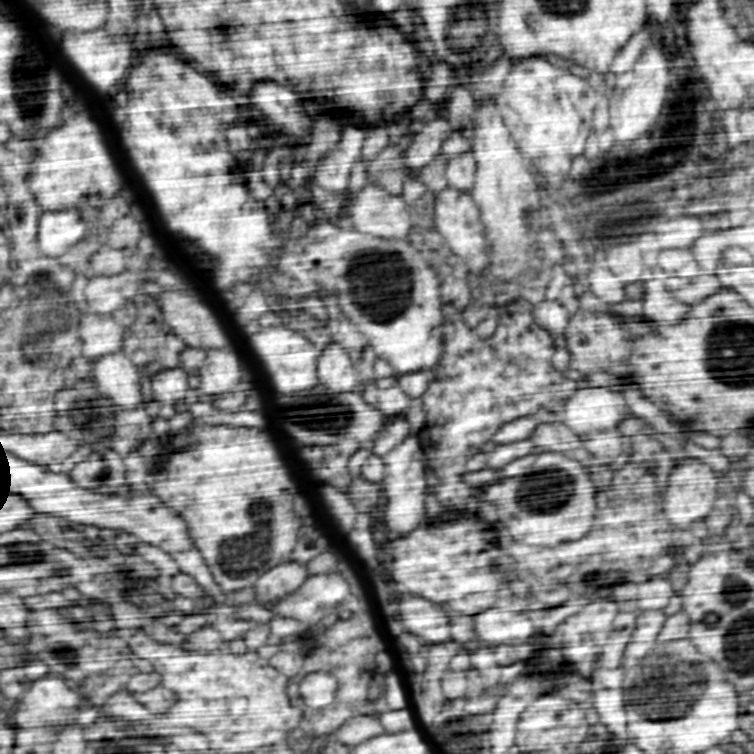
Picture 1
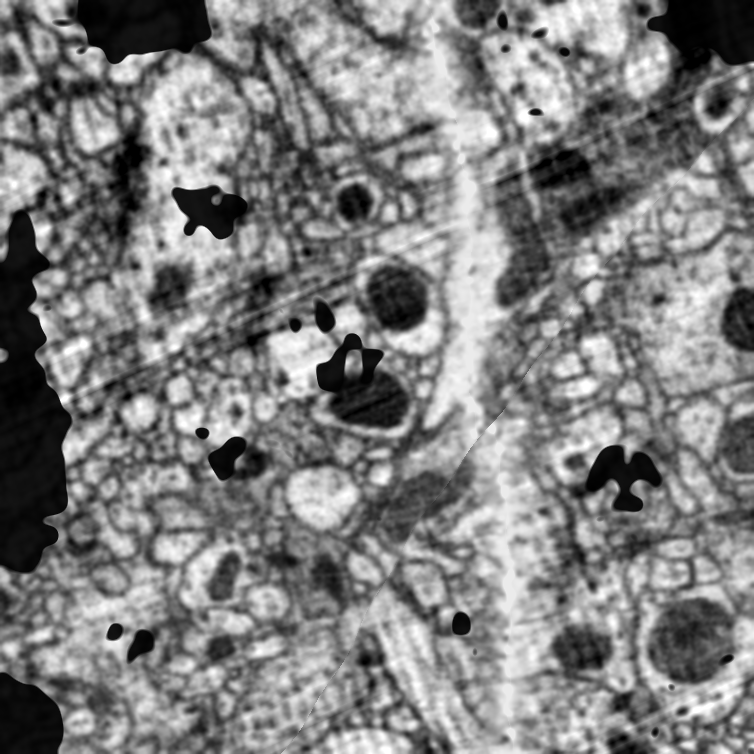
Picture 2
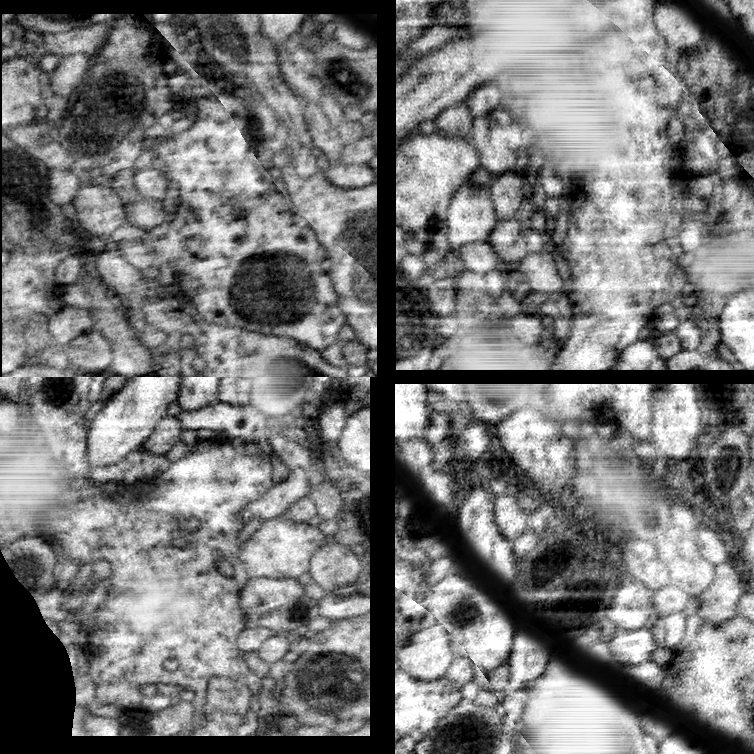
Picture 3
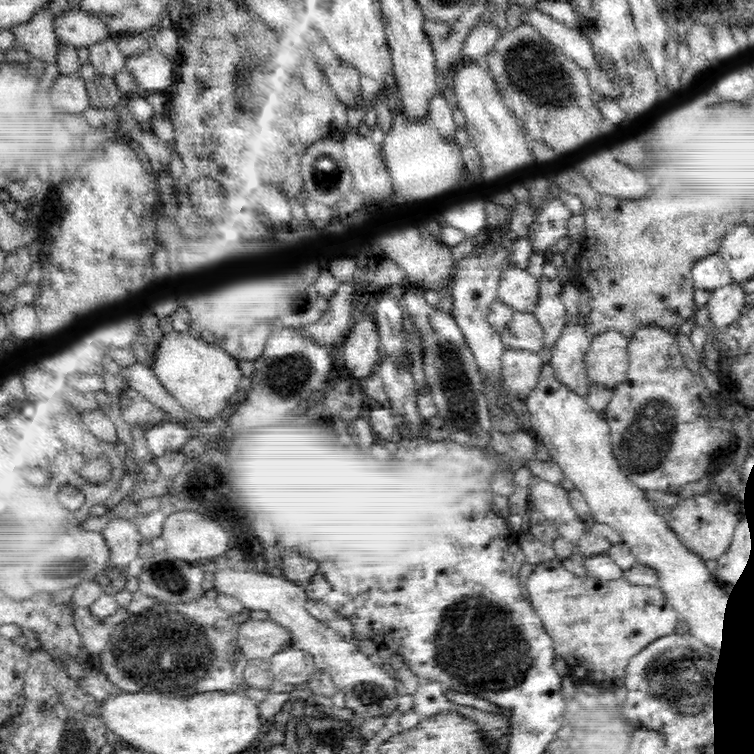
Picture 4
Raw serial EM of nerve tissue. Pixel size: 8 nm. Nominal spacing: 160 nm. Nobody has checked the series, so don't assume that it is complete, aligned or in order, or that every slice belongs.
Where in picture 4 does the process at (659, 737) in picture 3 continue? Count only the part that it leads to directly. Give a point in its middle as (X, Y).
(525, 333)

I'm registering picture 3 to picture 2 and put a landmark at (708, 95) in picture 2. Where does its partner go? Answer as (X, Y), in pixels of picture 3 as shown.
(729, 465)

